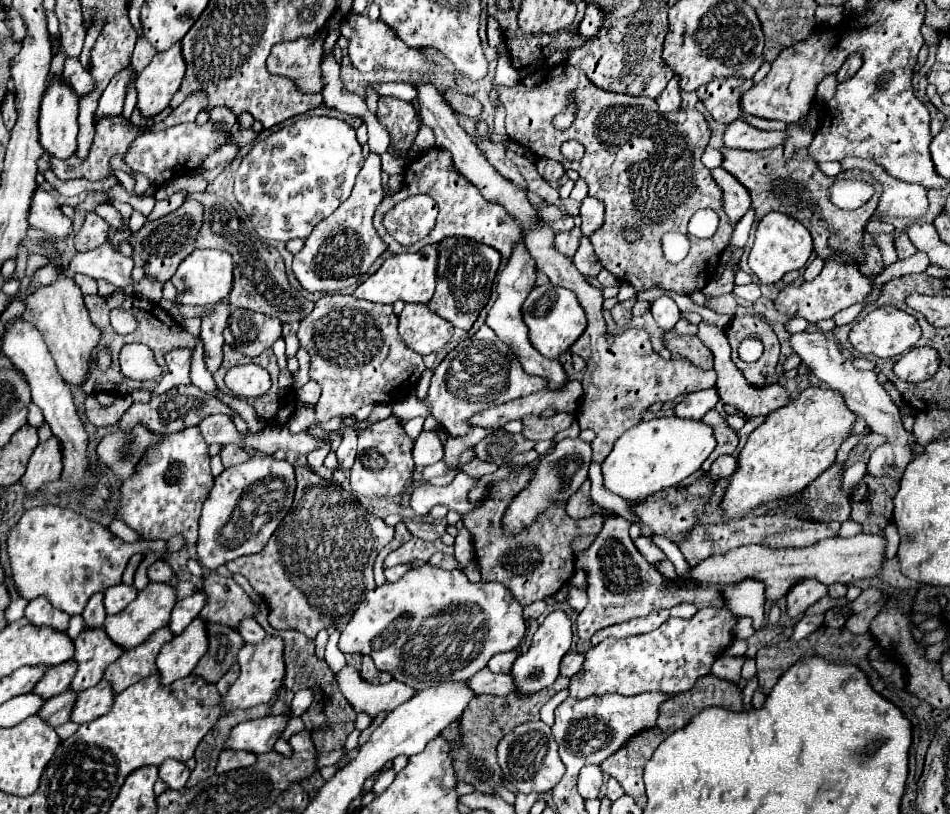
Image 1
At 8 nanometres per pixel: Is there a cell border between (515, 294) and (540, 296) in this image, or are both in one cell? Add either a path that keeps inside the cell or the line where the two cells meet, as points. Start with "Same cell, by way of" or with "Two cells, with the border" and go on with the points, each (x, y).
Two cells, with the border (536, 287), (529, 293), (529, 297), (523, 303), (522, 308), (523, 319), (528, 327), (529, 339), (533, 347), (543, 357), (552, 360), (558, 359)

